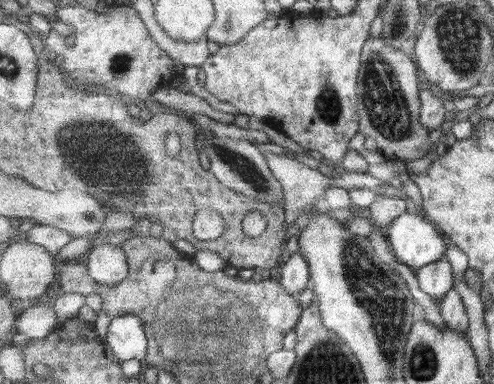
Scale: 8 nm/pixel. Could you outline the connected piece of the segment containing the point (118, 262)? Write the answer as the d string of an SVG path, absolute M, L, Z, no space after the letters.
M107 242L91 250L87 261L91 276L101 284L119 286L129 276L129 260L120 245Z

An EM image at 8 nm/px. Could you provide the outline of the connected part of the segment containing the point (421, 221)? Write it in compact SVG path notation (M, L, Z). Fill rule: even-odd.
M401 214L397 217L386 229L383 229L383 233L387 238L388 244L392 247L394 256L397 261L406 264L413 271L427 266L428 264L436 263L445 257L445 250L447 250L447 244L443 240L443 234L439 236L437 231L431 222L427 222L427 218L421 215Z

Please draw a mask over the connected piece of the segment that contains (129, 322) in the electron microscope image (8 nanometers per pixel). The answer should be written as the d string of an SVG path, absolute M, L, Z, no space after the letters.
M135 315L112 319L106 335L106 344L119 360L146 362L149 341L143 321Z

